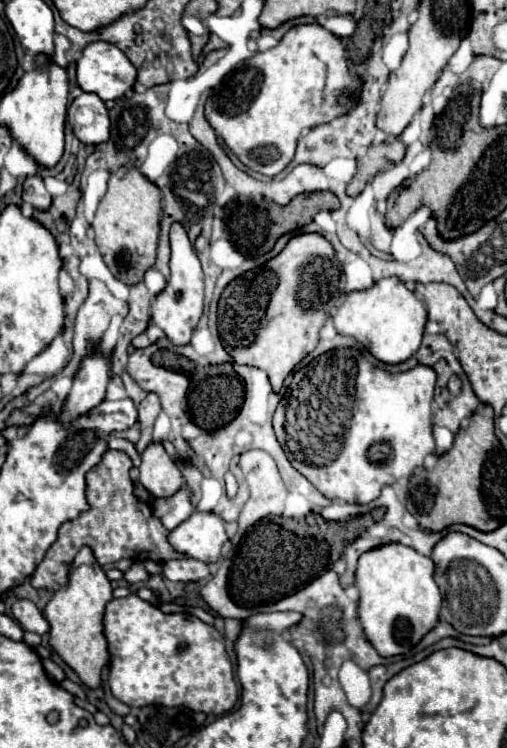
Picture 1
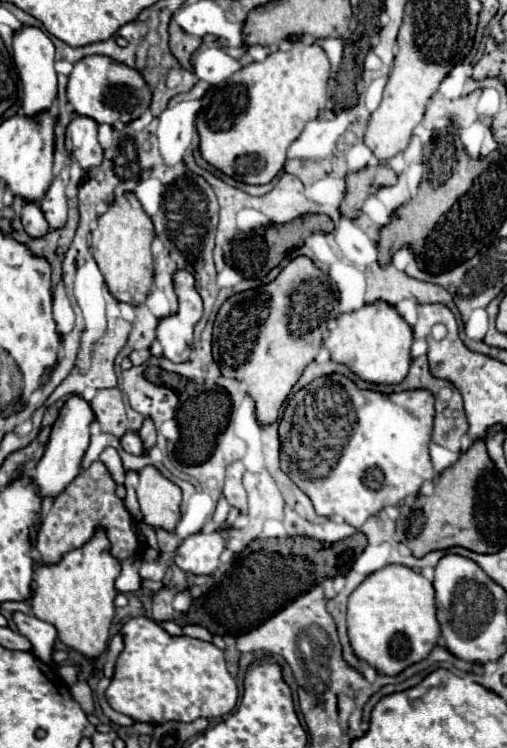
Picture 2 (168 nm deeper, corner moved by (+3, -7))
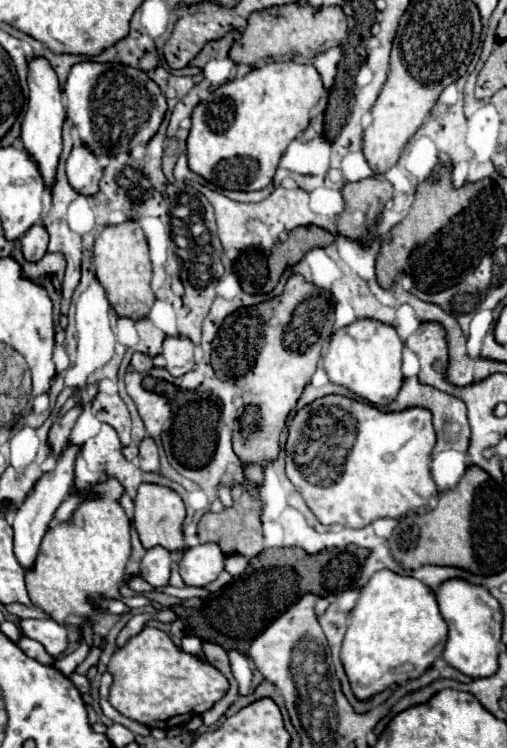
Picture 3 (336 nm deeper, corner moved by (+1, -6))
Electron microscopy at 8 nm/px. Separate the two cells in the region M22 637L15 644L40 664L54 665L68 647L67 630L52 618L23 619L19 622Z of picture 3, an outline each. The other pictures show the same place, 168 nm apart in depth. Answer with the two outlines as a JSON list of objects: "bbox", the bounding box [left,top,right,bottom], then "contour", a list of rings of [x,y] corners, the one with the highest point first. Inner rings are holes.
[{"bbox":[19,618,68,659],"contour":[[[52,618],[23,619],[19,622],[19,629],[23,636],[40,642],[52,659],[58,659],[68,647],[66,627],[58,624]]]},{"bbox":[15,635,55,665],"contour":[[[23,635],[19,639],[15,644],[18,645],[18,648],[20,648],[26,656],[32,657],[34,660],[39,661],[40,664],[54,665],[55,659],[52,659],[52,657],[45,652],[44,646],[42,646],[40,642]]]}]

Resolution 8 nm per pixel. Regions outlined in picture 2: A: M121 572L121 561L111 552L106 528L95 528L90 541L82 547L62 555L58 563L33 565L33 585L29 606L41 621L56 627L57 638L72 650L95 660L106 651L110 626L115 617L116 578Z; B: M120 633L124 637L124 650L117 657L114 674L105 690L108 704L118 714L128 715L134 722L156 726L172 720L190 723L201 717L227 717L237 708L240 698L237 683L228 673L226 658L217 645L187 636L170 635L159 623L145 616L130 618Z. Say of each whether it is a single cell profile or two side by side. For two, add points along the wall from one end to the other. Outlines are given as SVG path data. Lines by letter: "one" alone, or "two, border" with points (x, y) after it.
A: one
B: one

